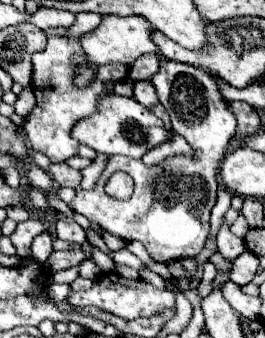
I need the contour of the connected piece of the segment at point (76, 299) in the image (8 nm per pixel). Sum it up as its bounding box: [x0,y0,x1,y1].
[66,272,176,320]

